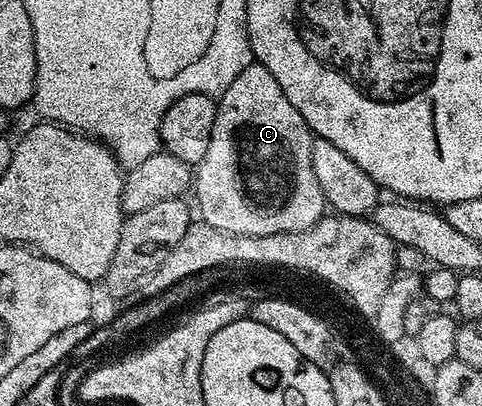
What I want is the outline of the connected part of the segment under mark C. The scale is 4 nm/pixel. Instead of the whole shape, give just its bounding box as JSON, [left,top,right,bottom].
[193,64,325,236]

